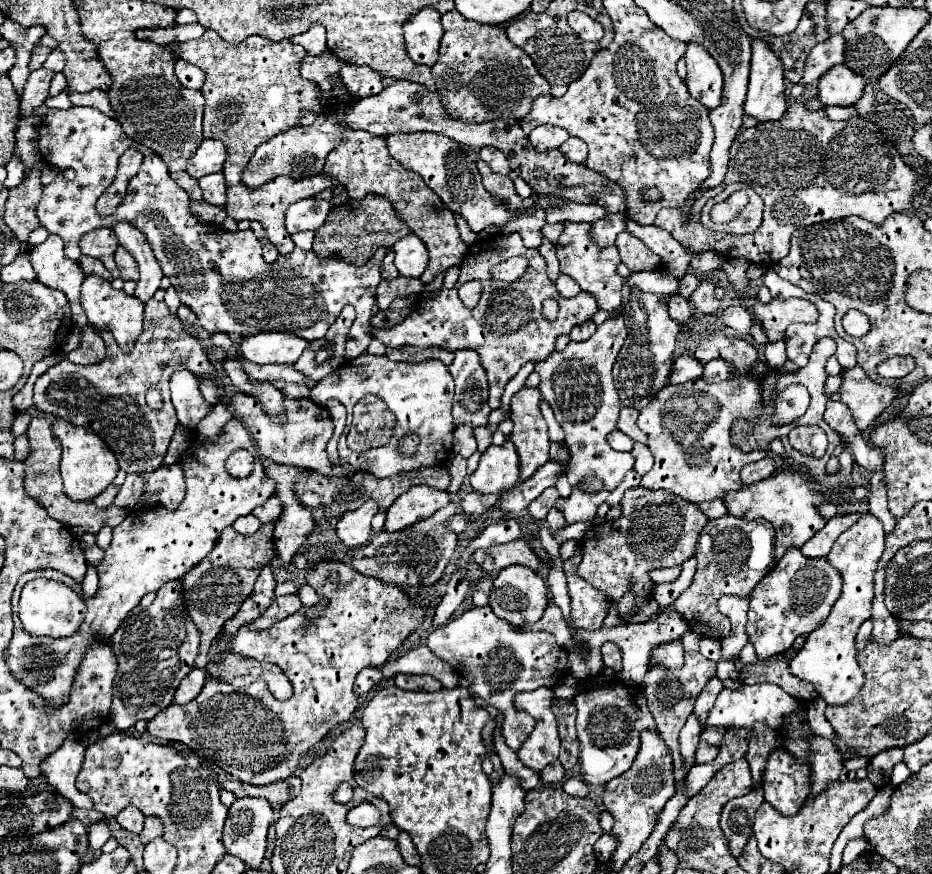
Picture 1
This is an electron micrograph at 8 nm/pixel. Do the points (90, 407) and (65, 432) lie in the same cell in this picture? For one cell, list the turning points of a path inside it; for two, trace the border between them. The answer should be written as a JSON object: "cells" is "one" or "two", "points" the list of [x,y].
{"cells":"two","points":[[52,418],[64,419],[71,422],[74,426],[81,426],[100,436],[114,453],[119,464],[119,470]]}

